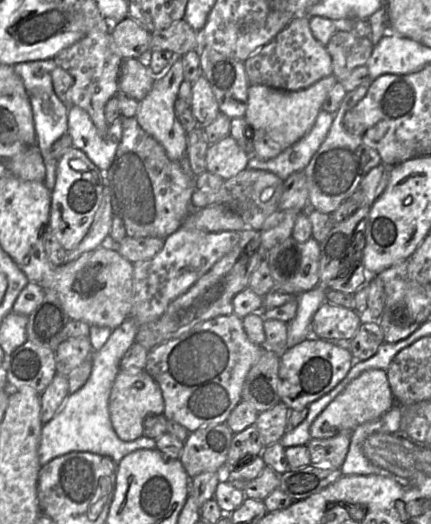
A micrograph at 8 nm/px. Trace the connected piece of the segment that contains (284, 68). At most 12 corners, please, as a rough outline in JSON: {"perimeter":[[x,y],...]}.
{"perimeter":[[309,17],[244,61],[248,81],[298,91],[333,75]]}

